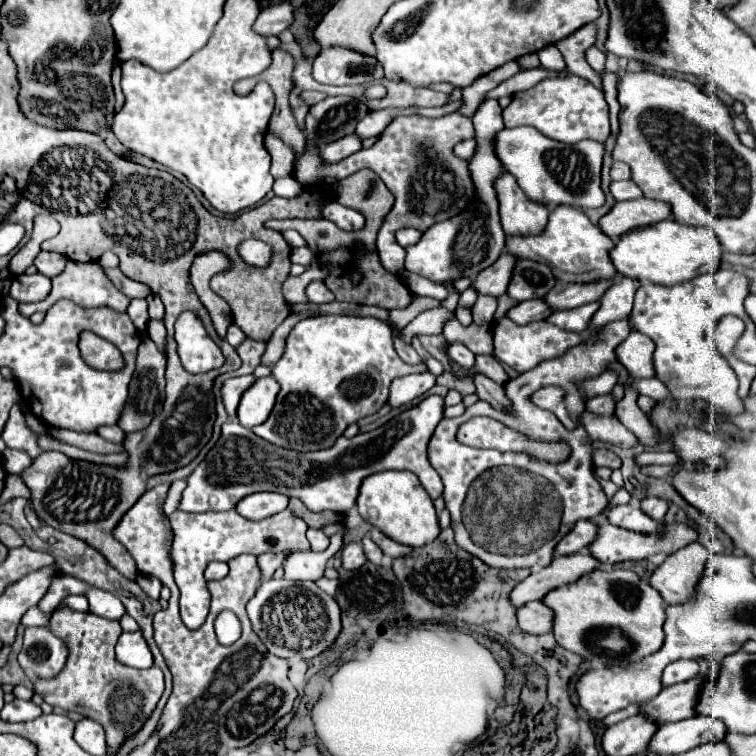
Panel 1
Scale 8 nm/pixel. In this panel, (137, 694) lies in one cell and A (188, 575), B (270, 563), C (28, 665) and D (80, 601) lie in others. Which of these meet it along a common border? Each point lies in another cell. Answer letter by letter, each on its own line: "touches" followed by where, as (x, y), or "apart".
A: apart
B: apart
C: touches (66, 649)
D: touches (73, 609)

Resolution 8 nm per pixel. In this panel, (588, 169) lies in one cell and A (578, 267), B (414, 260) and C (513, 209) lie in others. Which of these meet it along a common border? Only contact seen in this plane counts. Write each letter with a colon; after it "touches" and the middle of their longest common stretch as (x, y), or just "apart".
A: touches (566, 204)
B: touches (494, 150)
C: touches (524, 191)

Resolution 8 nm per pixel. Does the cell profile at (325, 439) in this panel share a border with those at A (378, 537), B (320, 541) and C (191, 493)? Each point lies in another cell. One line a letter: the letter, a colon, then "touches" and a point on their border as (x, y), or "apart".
A: apart
B: apart
C: touches (290, 448)

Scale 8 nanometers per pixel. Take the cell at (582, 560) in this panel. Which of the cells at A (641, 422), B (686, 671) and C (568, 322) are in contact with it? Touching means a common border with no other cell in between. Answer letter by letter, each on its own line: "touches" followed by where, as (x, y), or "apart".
A: apart
B: apart
C: apart

